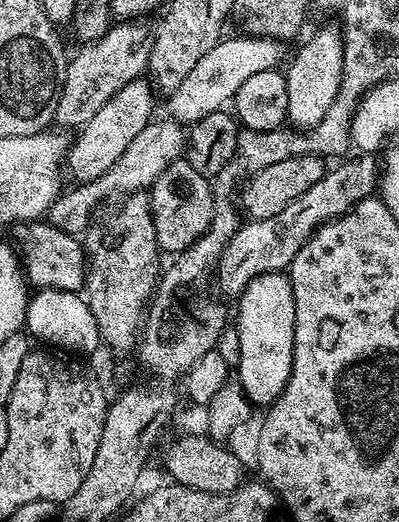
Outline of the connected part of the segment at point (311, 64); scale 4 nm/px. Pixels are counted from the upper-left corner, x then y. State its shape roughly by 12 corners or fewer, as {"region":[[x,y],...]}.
{"region":[[322,27],[285,68],[286,117],[316,127],[342,84],[342,33]]}

